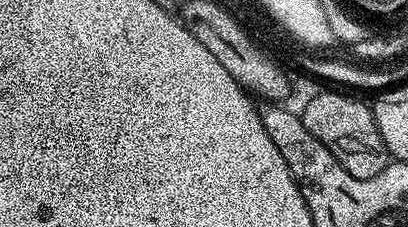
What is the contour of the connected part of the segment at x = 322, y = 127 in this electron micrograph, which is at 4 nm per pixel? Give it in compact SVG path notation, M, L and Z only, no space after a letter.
M328 90L332 91L324 91L321 95L314 96L305 105L304 111L302 110L306 129L314 137L318 137L318 141L322 141L322 145L326 145L330 153L334 153L334 157L348 170L350 177L369 179L384 175L388 163L390 164L390 156L386 149L386 141L382 141L382 133L378 133L371 106L367 102L364 104L360 99L339 95L336 92L339 90Z

